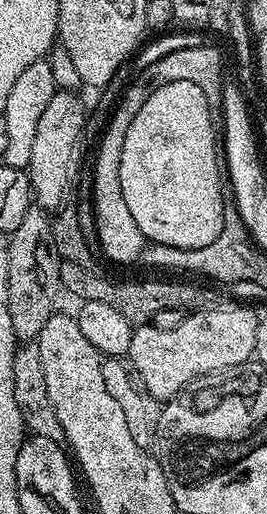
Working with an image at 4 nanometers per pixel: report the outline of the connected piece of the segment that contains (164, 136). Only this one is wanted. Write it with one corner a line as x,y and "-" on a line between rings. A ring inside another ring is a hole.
189,80
165,84
152,96
151,102
143,105
143,114
135,118
135,126
129,127
125,148
121,148
121,192
125,192
125,204
129,204
129,212
148,243
197,249
213,244
221,236
223,201
213,153
216,140
205,92

